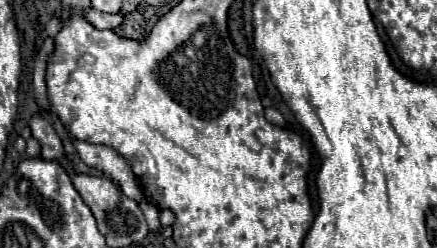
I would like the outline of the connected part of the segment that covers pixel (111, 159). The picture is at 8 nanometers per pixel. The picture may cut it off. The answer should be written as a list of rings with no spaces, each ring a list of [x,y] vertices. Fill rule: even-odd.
[[[81,140],[75,142],[75,148],[77,148],[81,160],[87,166],[99,168],[107,176],[111,176],[121,186],[121,190],[123,190],[125,196],[129,196],[135,202],[143,200],[143,194],[141,194],[141,190],[137,186],[135,174],[131,172],[127,160],[123,156],[119,156],[113,148],[99,146],[99,144],[89,144],[89,142],[81,142]]]

